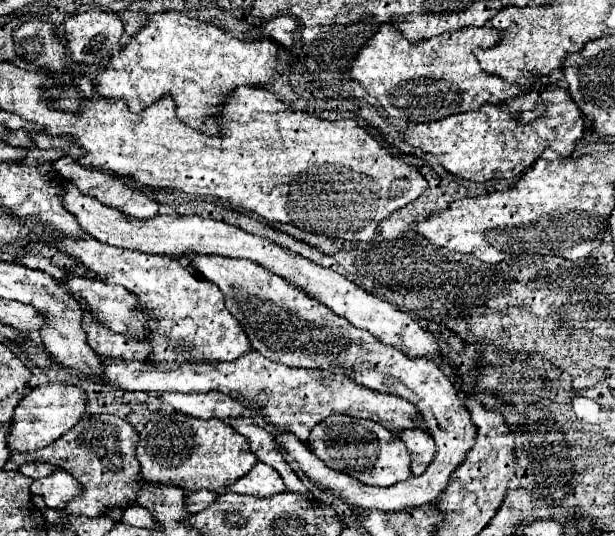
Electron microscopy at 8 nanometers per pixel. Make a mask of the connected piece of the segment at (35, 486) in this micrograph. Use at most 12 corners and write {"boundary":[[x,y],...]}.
{"boundary":[[62,468],[34,480],[48,508],[62,508],[82,492],[80,482]]}

